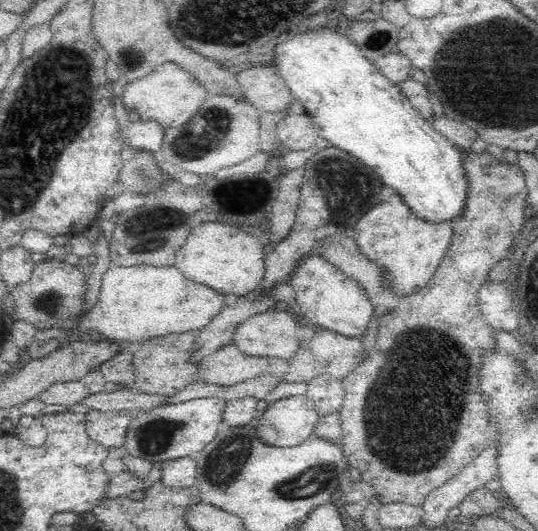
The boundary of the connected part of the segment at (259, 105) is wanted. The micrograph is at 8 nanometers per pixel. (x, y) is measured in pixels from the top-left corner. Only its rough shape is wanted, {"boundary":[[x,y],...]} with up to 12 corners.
{"boundary":[[271,65],[236,74],[241,95],[259,113],[291,107],[292,95]]}

